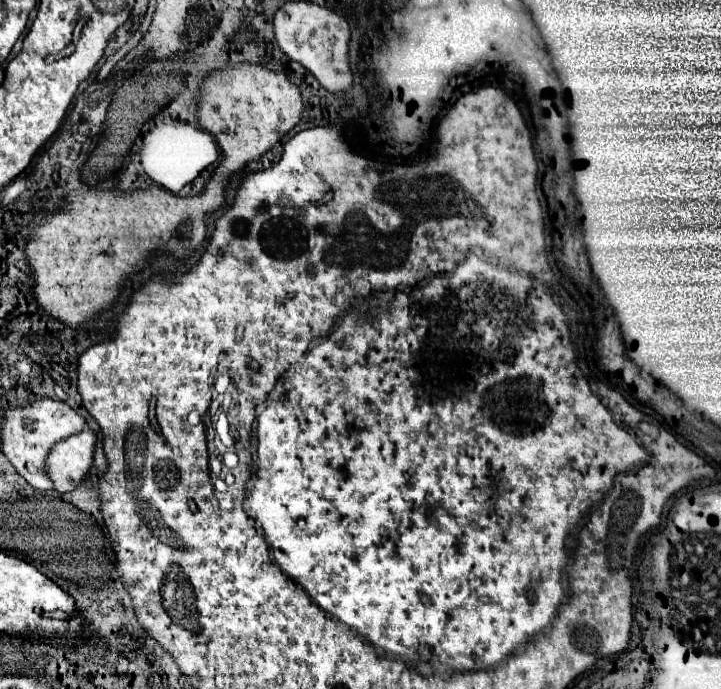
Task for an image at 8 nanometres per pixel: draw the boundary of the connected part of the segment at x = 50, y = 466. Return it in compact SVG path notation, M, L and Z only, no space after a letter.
M84 429L58 441L46 457L46 475L56 491L72 491L88 473L94 457L96 435Z

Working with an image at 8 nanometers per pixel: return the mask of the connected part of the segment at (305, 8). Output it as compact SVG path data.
M290 1L290 3L284 3L274 15L274 35L280 49L292 61L302 63L320 81L324 89L332 93L350 91L352 87L352 73L348 67L350 27L340 15L316 3Z

